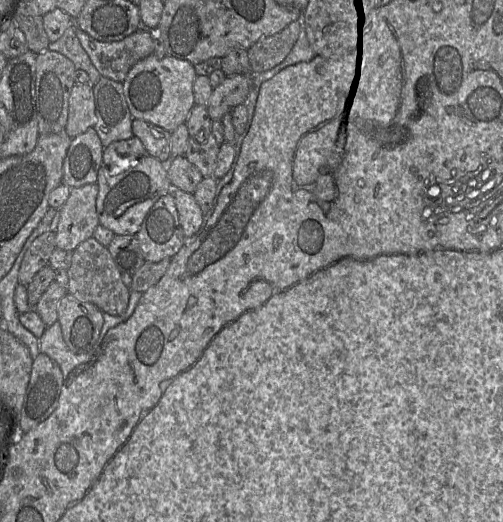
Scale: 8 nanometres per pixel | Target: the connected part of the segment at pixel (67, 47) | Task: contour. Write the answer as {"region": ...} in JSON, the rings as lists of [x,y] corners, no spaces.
{"region":[[[76,24],[70,25],[56,42],[49,43],[48,50],[64,55],[73,62],[76,69],[84,70],[89,75],[89,83],[91,85],[94,86],[102,77],[98,70],[94,67],[86,51],[81,46],[81,43],[76,35]]]}

